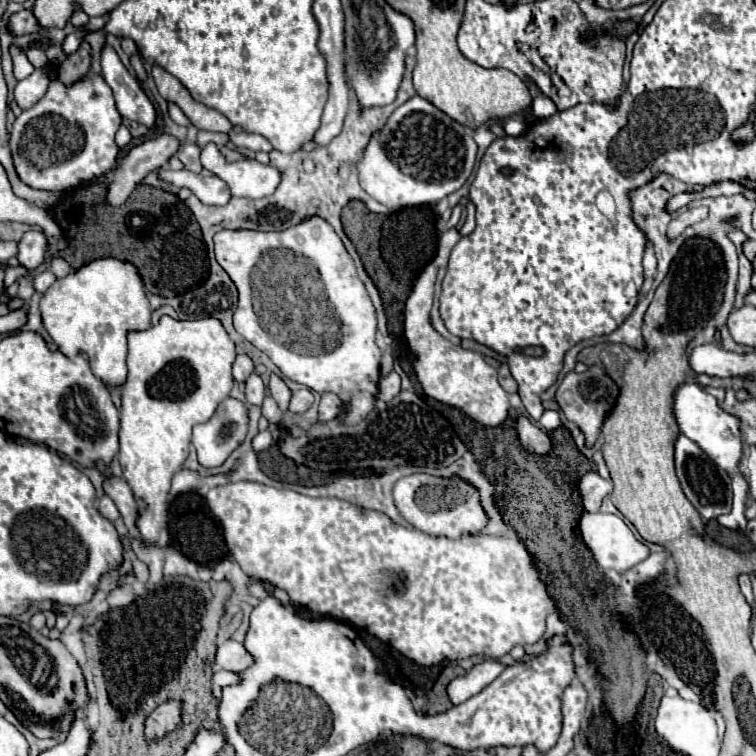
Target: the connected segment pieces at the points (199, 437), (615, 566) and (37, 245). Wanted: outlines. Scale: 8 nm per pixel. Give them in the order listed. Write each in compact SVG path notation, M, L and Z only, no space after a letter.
M226 398L208 422L196 424L192 444L196 446L200 464L204 468L220 466L244 440L246 422L248 406L236 398Z
M584 512L578 520L578 528L580 528L580 534L582 534L586 548L592 552L596 564L602 568L612 568L616 572L624 572L650 556L648 546L634 536L630 526L620 516L602 514L602 512L594 512L594 514Z
M30 230L18 242L18 256L16 258L18 258L20 266L24 266L26 270L34 272L42 264L42 258L44 258L46 248L48 248L46 236L42 232Z

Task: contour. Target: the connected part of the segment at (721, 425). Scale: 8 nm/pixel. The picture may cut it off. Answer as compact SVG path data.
M682 384L676 390L674 396L674 414L676 414L676 422L680 426L680 432L684 436L688 436L690 440L694 440L698 446L702 446L702 450L720 466L728 472L730 480L732 480L732 492L734 492L734 502L732 502L732 512L718 518L718 522L726 528L732 530L744 530L746 528L746 518L744 518L744 508L748 502L748 482L744 478L744 474L740 472L740 458L742 458L742 430L740 430L740 420L722 410L722 406L716 402L716 398L712 394L708 394L704 388L700 388L698 384Z

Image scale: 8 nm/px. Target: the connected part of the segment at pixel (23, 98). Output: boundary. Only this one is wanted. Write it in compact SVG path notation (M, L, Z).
M36 68L28 78L20 80L14 88L14 100L16 104L26 110L34 106L48 90L48 84L52 82L50 74L46 74L46 68Z

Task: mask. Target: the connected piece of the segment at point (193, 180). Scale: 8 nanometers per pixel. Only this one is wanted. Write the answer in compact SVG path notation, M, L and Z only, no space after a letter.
M166 168L162 170L162 178L166 178L166 182L172 182L178 188L184 188L184 186L190 188L192 194L208 206L226 206L232 198L228 184L218 176L200 176L190 170L174 172Z

